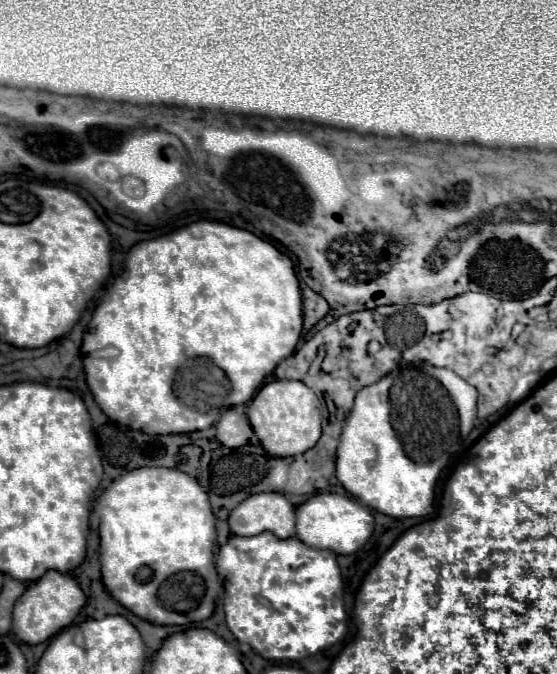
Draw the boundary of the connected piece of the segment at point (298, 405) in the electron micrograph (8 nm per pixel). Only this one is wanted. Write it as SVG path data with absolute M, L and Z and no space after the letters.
M273 380L265 384L257 396L251 400L247 406L247 418L253 426L253 432L261 440L261 446L271 454L271 456L297 456L303 454L305 450L313 448L321 436L321 412L317 408L317 396L313 394L311 388L307 388L299 380Z

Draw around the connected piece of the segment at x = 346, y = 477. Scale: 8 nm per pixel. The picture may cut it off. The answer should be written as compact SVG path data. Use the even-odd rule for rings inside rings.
M407 364L389 372L379 382L363 388L355 398L355 406L349 414L349 422L345 422L337 446L337 480L349 494L359 498L363 506L381 514L393 518L431 514L439 472L473 430L477 414L475 402L477 390L447 368Z

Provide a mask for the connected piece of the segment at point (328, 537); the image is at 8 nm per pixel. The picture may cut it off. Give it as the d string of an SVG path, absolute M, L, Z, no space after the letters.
M315 494L297 507L297 538L313 548L327 548L335 554L353 554L373 532L373 516L355 500L341 494Z

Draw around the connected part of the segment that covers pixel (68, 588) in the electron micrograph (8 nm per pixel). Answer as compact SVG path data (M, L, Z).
M55 570L45 572L43 578L29 584L23 596L17 598L13 606L13 634L25 644L41 644L59 630L67 628L75 620L77 612L85 606L85 600L83 590L71 576Z

